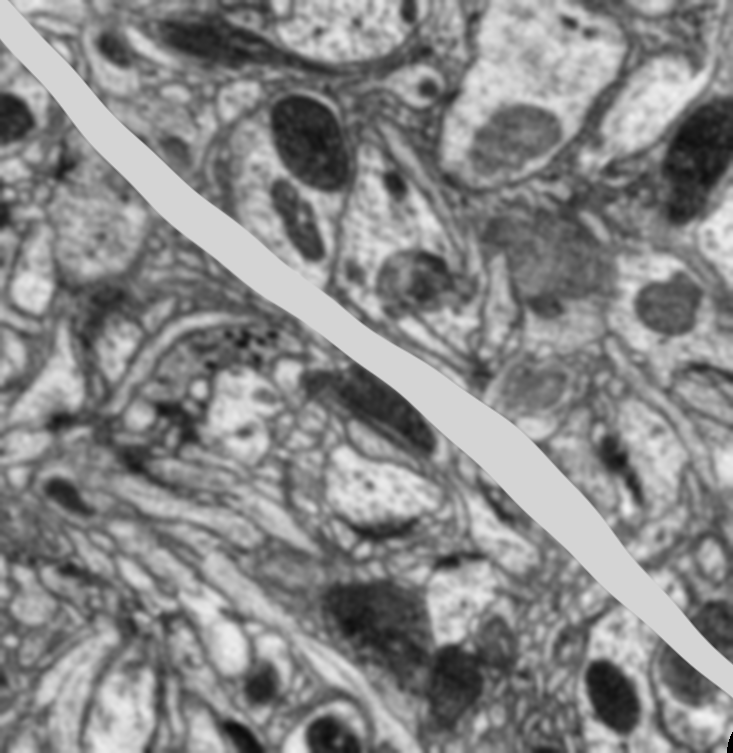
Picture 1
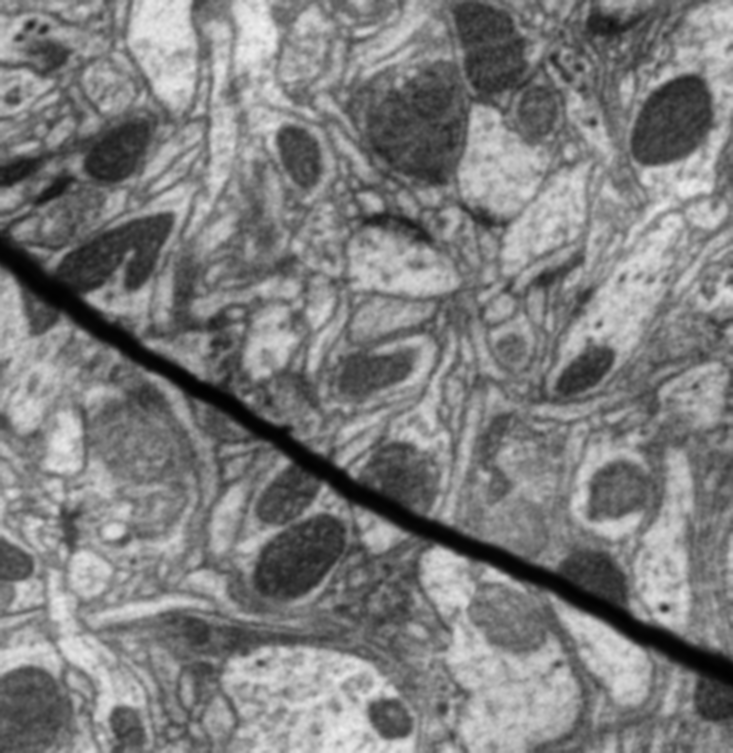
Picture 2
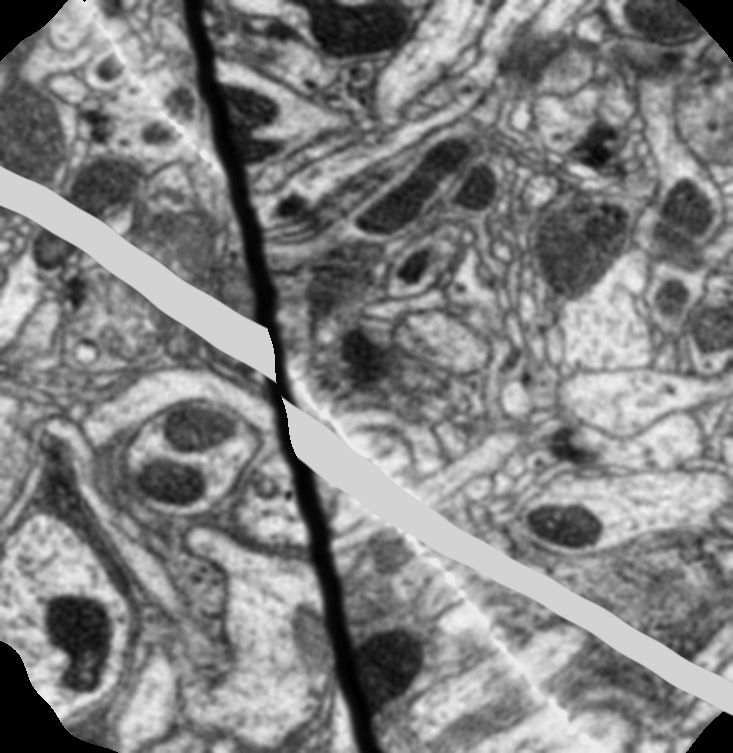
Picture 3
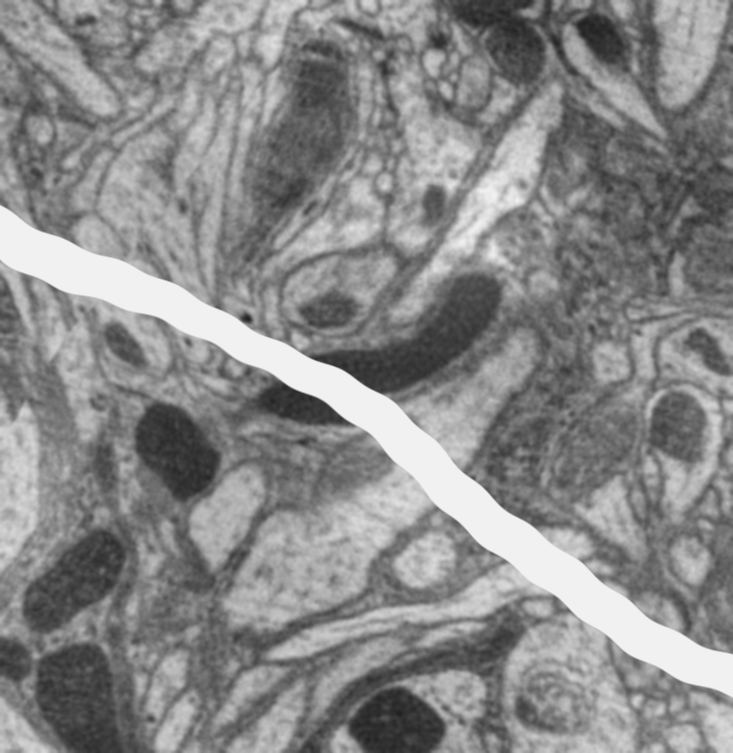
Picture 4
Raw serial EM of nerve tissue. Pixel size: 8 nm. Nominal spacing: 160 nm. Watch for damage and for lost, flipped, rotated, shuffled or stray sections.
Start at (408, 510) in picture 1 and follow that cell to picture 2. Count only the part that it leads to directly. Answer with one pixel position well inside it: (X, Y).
(391, 257)

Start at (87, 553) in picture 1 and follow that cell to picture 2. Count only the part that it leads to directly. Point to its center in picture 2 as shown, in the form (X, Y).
(186, 137)

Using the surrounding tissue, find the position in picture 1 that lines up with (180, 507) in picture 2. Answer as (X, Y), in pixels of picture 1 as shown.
(205, 179)

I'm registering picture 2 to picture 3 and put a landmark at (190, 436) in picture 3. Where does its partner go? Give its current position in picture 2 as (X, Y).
(296, 504)

